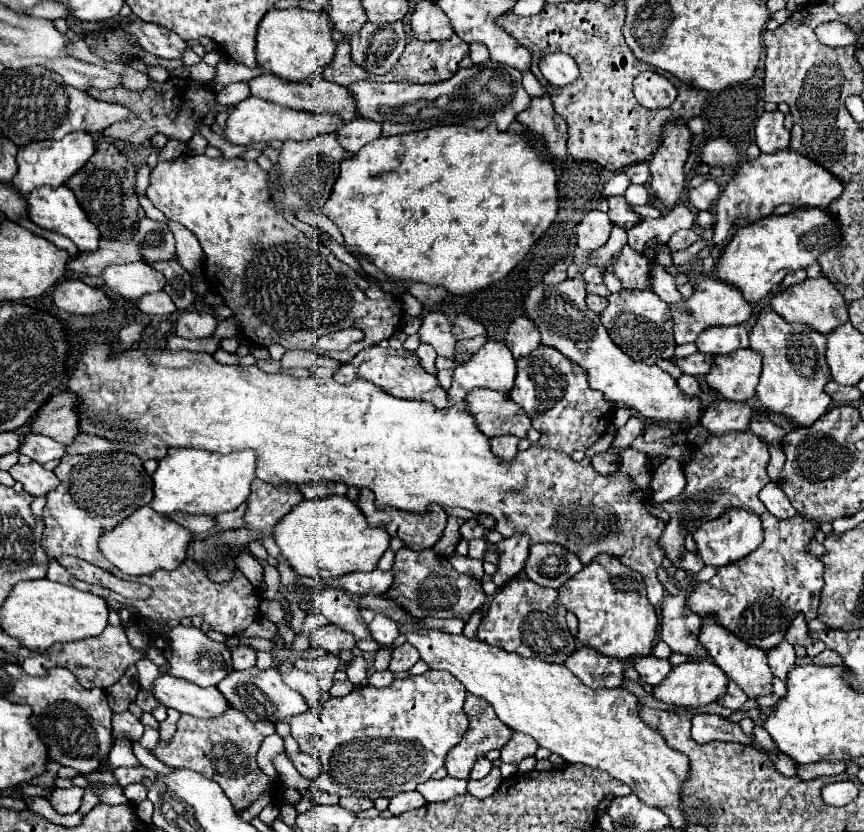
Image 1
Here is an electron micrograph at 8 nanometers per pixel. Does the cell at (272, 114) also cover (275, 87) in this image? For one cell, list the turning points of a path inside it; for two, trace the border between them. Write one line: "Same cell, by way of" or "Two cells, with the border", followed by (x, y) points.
Two cells, with the border (250, 96), (265, 99), (265, 101), (271, 101), (271, 103), (281, 105), (281, 107), (288, 107), (297, 111), (338, 113), (342, 117), (342, 122)

